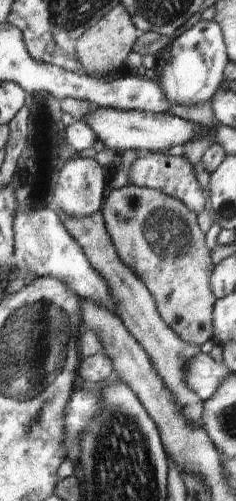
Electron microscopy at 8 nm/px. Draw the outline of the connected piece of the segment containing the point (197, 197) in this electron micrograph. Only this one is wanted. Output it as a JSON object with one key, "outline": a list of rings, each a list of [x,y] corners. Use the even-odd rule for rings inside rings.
{"outline":[[[178,151],[138,154],[138,158],[128,168],[128,181],[129,185],[162,190],[164,194],[168,194],[168,197],[180,200],[196,216],[206,206],[207,192],[199,184],[190,162]]]}

